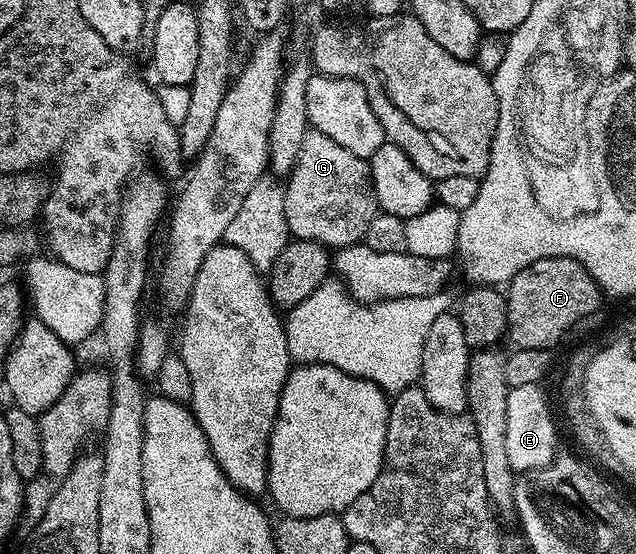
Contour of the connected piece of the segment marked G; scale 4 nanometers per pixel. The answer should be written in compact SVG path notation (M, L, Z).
M309 130L303 138L302 149L298 152L292 172L287 176L287 182L289 184L284 185L283 210L290 237L299 240L314 240L333 250L343 248L346 244L356 244L364 237L367 226L371 226L371 218L379 211L368 159L351 154L351 150L339 146L339 142L316 130Z

